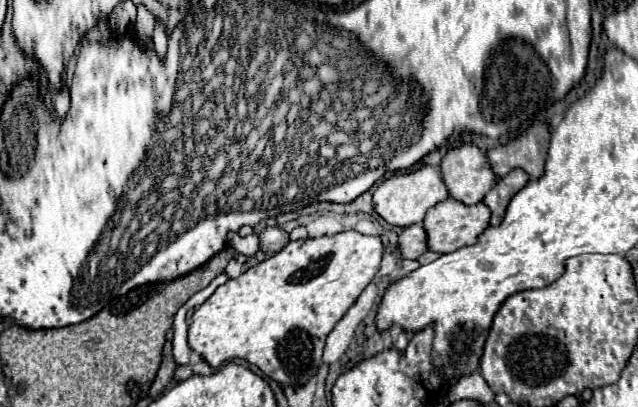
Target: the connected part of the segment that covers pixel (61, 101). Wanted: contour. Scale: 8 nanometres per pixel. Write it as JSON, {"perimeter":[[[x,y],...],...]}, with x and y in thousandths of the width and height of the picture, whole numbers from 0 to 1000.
{"perimeter":[[[97,221],[97,226],[91,226],[91,231],[82,241],[82,265],[85,265],[85,275],[91,280],[91,300],[100,295],[100,285],[103,285],[103,275],[107,275],[107,260],[110,260],[107,221]]]}

